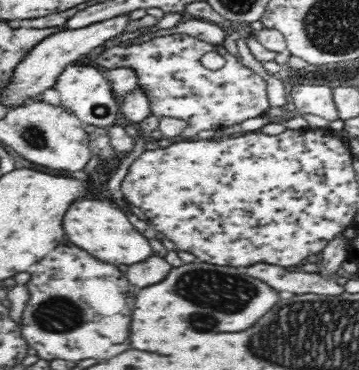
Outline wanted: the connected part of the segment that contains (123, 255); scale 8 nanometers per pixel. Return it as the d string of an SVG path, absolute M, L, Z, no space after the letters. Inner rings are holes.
M80 198L70 206L66 218L62 220L68 238L80 246L83 251L108 264L136 264L152 256L152 247L148 239L140 232L126 216L125 207L119 208L118 203L104 202Z

